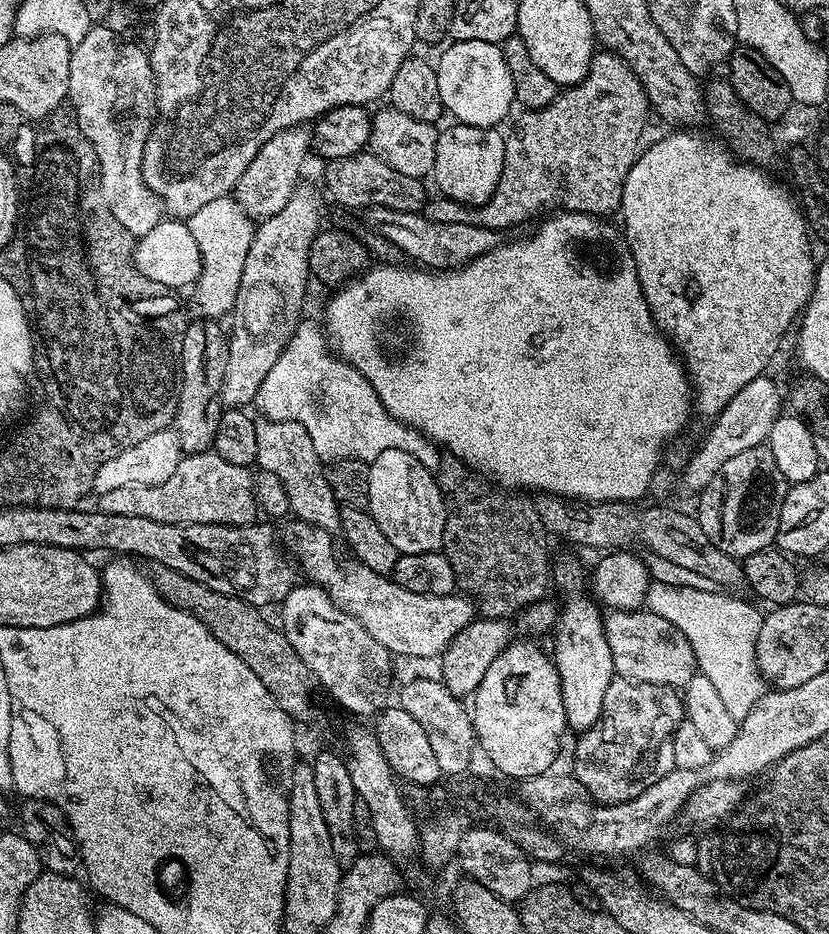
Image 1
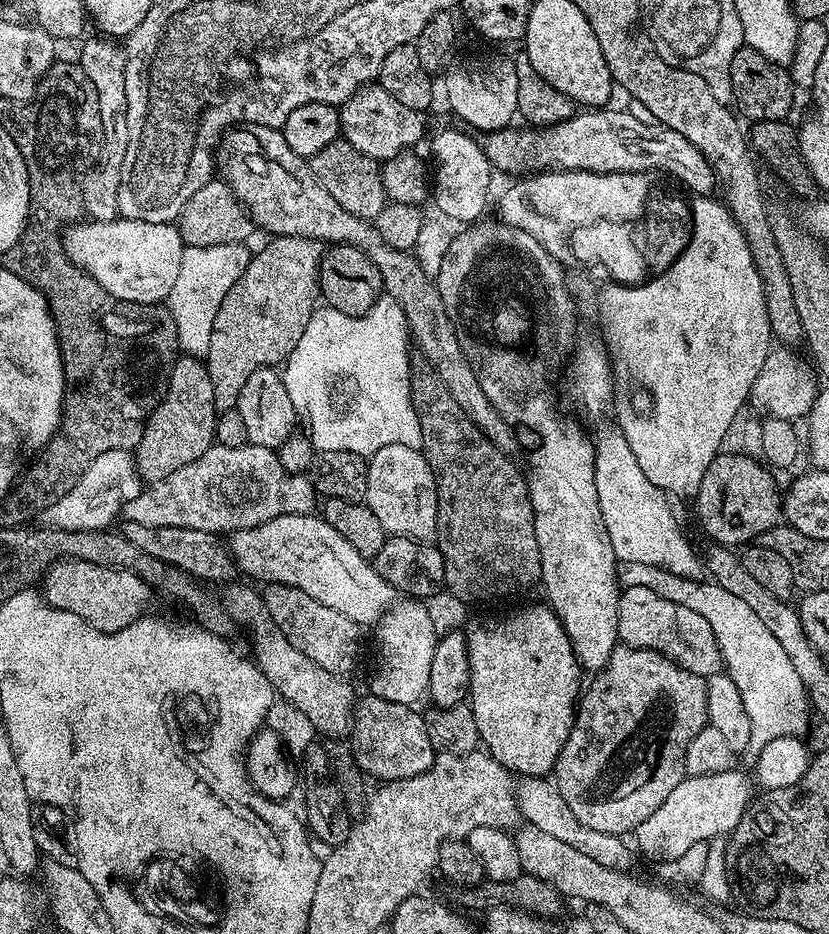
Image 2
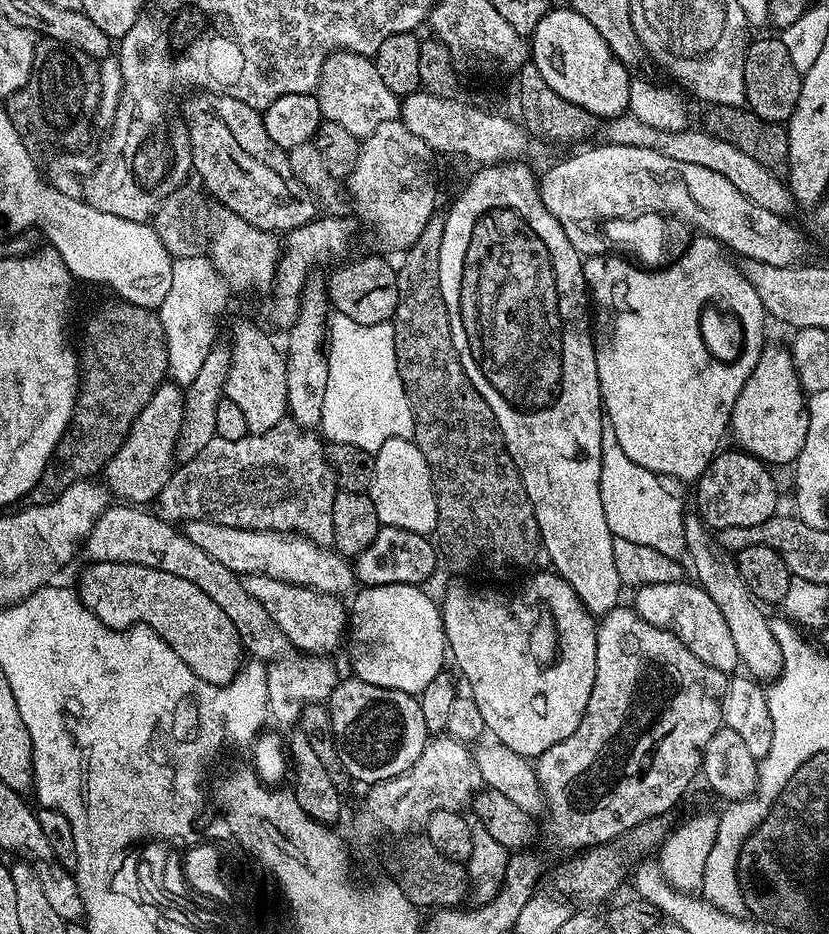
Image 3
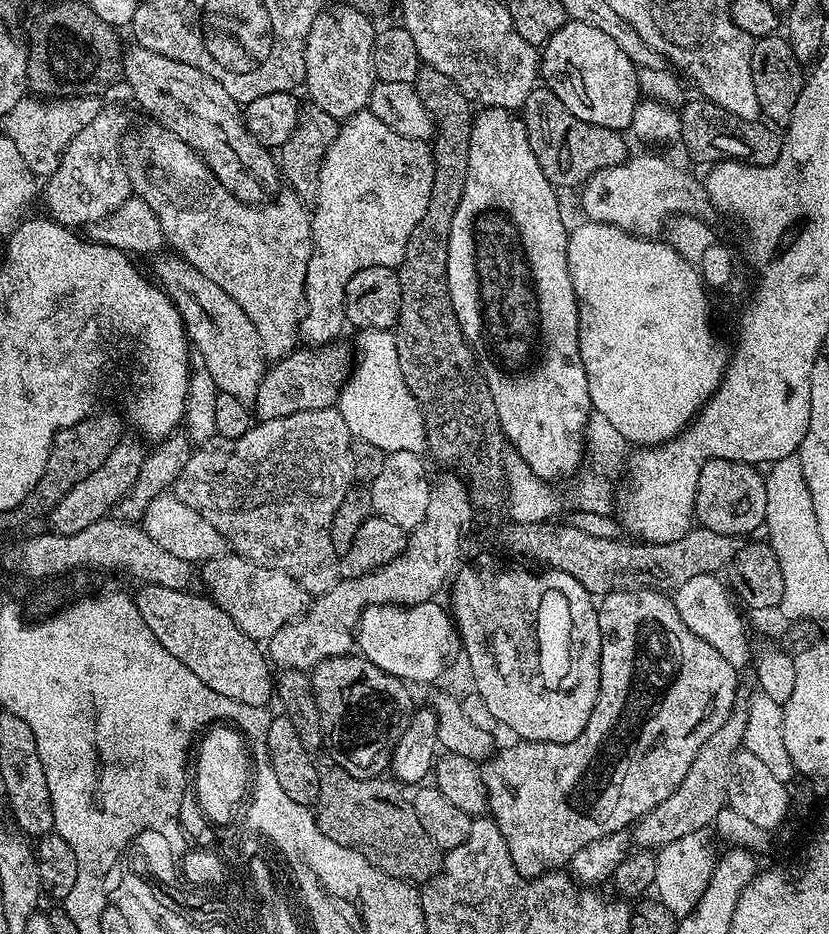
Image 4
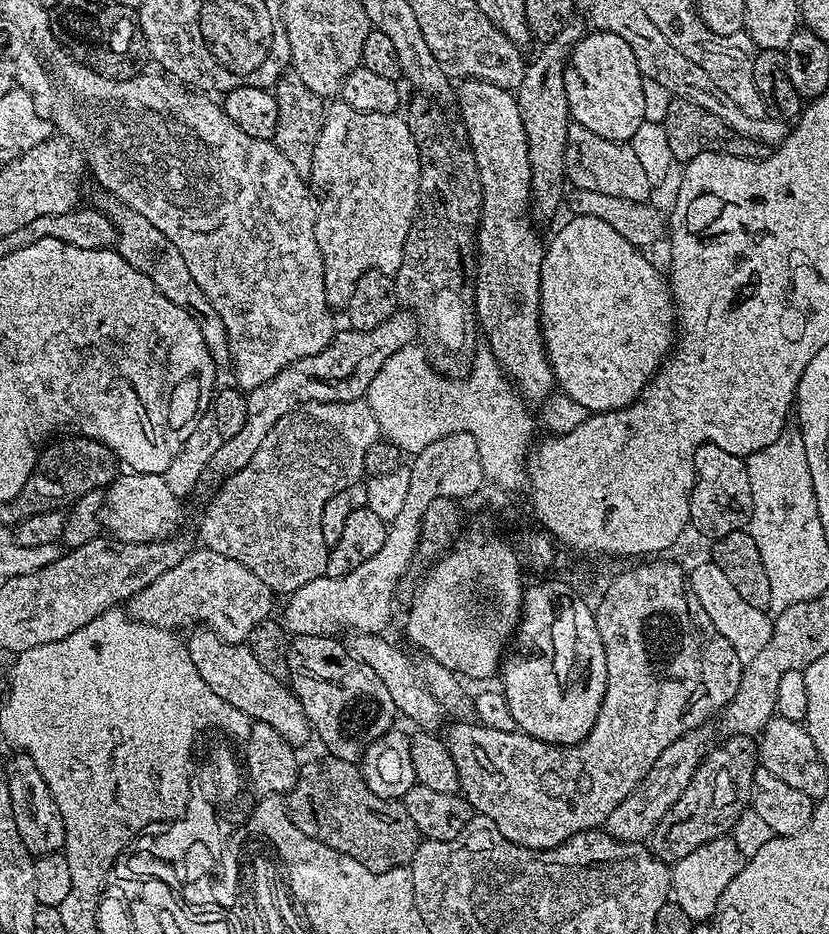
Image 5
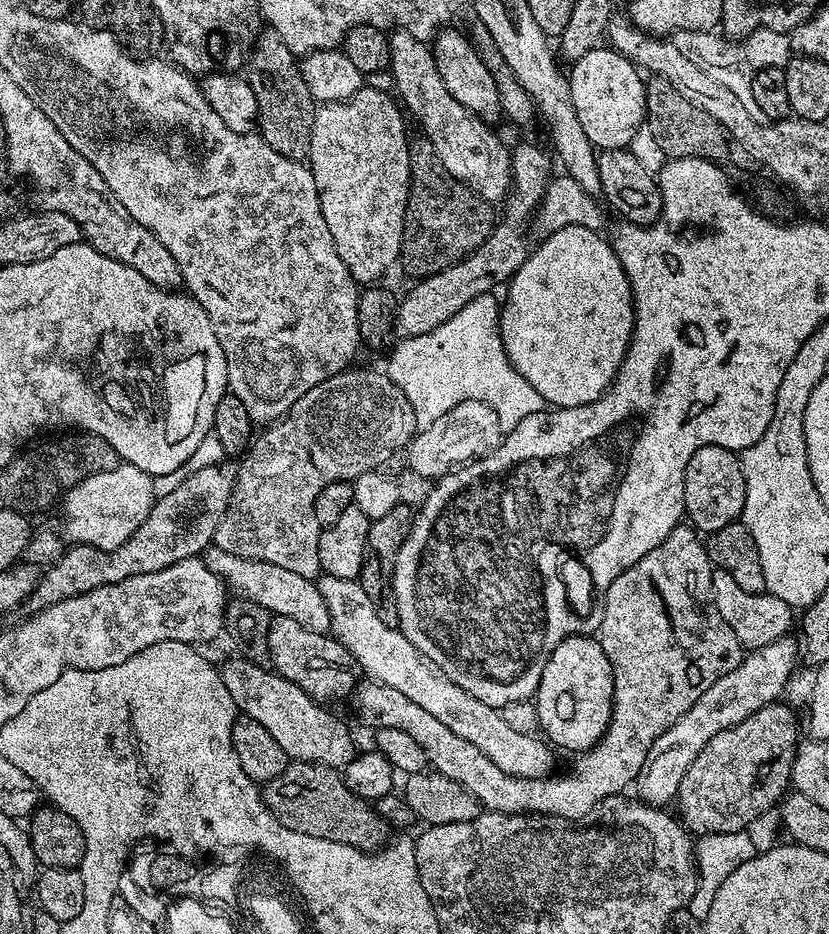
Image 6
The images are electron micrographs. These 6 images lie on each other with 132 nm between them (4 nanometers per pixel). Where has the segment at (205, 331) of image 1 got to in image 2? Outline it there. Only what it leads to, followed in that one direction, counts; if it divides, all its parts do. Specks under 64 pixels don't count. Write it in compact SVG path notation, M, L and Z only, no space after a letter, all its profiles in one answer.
M187 354L181 355L172 368L168 379L168 388L164 392L164 398L158 407L148 415L148 421L144 423L144 433L139 444L134 449L134 463L139 479L144 482L165 480L174 470L182 470L194 458L202 458L206 450L211 448L216 439L216 418L218 411L214 398L215 383L210 382L210 374L203 359Z

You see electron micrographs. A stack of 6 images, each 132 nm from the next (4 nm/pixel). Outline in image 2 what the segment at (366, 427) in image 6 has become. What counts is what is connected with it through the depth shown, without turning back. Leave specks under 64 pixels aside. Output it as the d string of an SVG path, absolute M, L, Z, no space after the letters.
M213 443L212 447L206 450L206 454L202 454L202 458L194 458L194 462L182 466L182 470L174 470L174 474L170 474L165 480L157 480L145 488L148 488L145 492L144 489L137 491L136 495L125 499L122 509L124 520L155 528L178 526L217 534L231 534L238 530L262 526L262 522L270 522L279 516L303 516L315 509L312 507L315 506L316 500L318 504L318 493L307 475L288 472L273 449L249 443L242 446Z

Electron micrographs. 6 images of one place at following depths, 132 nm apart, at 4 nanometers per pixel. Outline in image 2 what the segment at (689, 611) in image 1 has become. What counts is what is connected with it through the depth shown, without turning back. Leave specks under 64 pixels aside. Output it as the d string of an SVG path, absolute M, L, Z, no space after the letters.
M643 562L621 563L618 568L618 579L621 589L630 586L646 586L646 590L654 590L654 594L662 594L662 598L673 600L675 604L690 606L690 610L702 614L706 622L714 630L714 638L718 642L720 659L726 665L726 675L738 686L738 694L742 694L742 702L746 706L746 712L752 723L752 733L748 743L748 752L756 754L768 740L776 739L779 736L803 737L804 731L808 728L808 712L810 713L810 701L807 691L798 678L798 670L794 670L794 665L790 663L790 658L786 658L786 650L782 650L778 638L766 630L766 622L742 602L742 598L730 594L730 590L722 590L722 586L711 582L701 582L682 578L678 574L670 574L670 570L662 570L658 566L646 566Z

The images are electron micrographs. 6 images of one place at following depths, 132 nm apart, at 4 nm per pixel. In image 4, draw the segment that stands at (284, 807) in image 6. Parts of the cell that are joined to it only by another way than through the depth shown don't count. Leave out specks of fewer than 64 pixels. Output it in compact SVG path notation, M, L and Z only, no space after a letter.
M325 767L320 773L320 793L314 805L316 823L334 842L358 850L386 875L409 882L426 881L442 867L441 849L422 830L411 799L400 793L401 785L388 780L359 780L344 768Z

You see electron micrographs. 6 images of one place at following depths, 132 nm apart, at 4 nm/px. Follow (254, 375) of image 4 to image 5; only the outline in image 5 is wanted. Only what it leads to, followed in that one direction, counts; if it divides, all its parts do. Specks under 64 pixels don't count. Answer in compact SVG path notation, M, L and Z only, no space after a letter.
M100 194L100 197L94 201L94 207L104 212L116 228L115 251L119 252L122 258L126 258L126 262L130 262L134 270L146 274L146 278L150 278L150 282L154 282L154 286L159 288L160 293L166 298L170 298L174 306L182 306L182 310L192 315L194 322L198 322L198 330L202 330L202 338L206 338L206 346L210 350L212 359L217 365L227 365L230 357L226 326L222 326L222 318L218 318L218 310L210 306L210 298L206 298L202 286L194 282L194 277L190 275L190 269L186 266L186 258L178 254L178 246L174 246L174 242L170 242L170 238L166 238L166 234L162 234L158 226L146 222L146 218L138 214L138 210L126 206L111 194Z

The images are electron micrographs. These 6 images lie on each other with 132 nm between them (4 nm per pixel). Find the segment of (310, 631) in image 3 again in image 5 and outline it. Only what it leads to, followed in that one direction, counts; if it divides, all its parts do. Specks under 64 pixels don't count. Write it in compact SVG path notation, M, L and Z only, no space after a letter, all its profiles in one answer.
M201 547L199 551L189 551L188 556L182 558L178 566L174 566L174 570L166 570L162 578L154 578L150 586L138 590L138 594L134 594L131 600L127 601L126 611L139 624L149 624L169 630L180 630L183 624L203 626L218 633L228 644L244 644L249 634L263 620L273 615L274 593L266 586L266 582L262 582L262 578L258 578L258 574L246 570L242 562L234 562L234 558L226 558L226 554L211 552L206 547Z

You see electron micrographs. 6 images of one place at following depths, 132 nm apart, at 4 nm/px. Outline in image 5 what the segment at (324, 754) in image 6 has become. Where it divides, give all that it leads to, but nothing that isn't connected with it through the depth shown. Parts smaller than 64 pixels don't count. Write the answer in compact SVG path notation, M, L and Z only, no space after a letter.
M203 626L197 627L193 632L196 633L186 640L188 657L192 659L194 666L198 666L198 674L202 674L202 682L206 682L206 686L210 686L210 690L214 690L218 698L230 702L230 706L237 713L245 712L249 716L245 716L249 721L266 722L266 726L274 726L274 730L278 730L278 734L282 734L282 738L286 738L286 742L290 742L293 746L306 743L308 736L310 740L310 725L300 705L300 699L285 681L274 678L269 672L262 670L258 658L254 658L252 651L244 644L228 644L218 633Z

